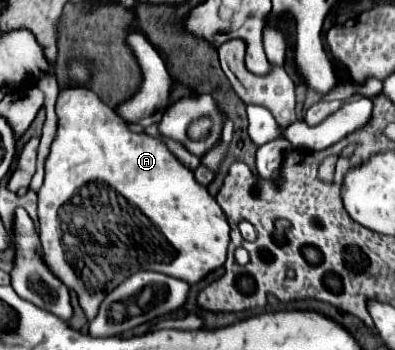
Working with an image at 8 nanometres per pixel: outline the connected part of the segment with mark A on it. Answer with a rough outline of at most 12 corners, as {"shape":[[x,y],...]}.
{"shape":[[58,94],[46,264],[88,320],[142,270],[224,266],[230,226],[162,140]]}

